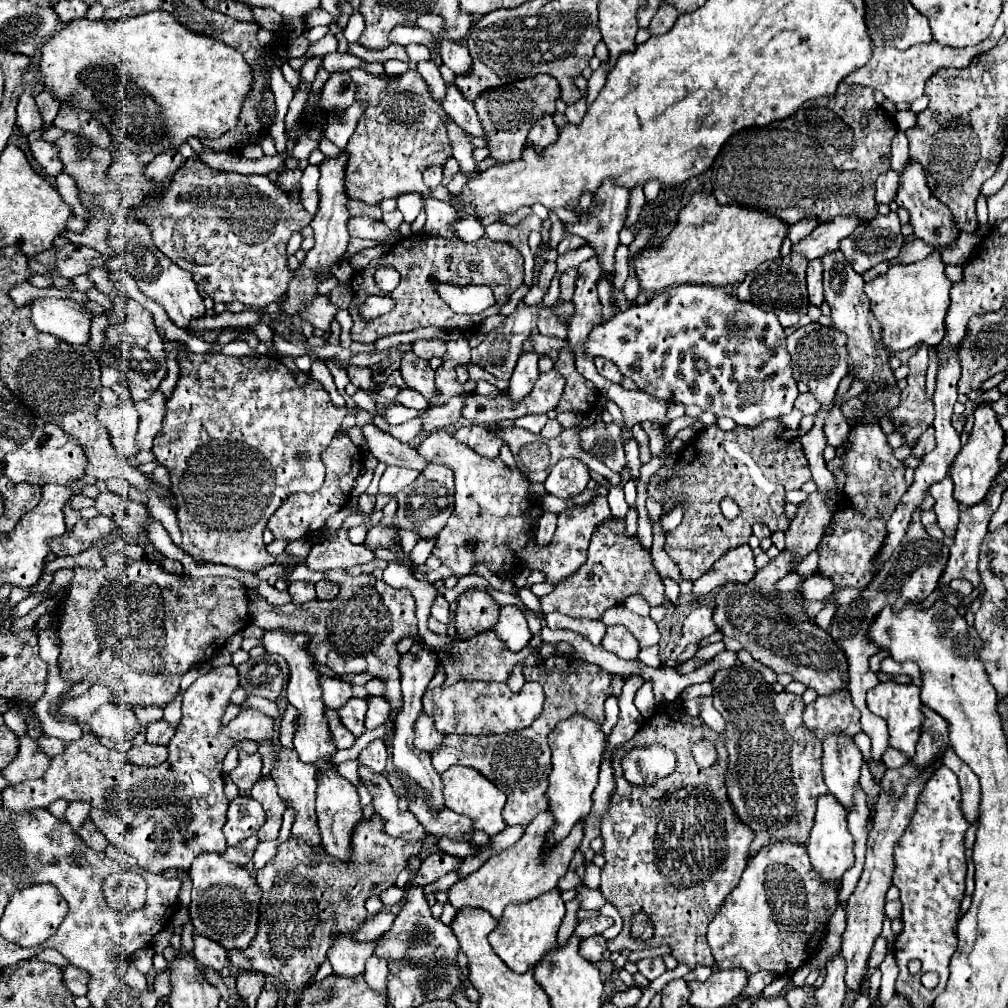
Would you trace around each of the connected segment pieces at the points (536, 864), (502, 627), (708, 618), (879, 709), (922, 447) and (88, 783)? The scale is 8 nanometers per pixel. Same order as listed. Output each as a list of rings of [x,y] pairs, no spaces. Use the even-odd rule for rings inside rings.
[[[540,812],[532,824],[528,824],[524,836],[512,844],[510,848],[492,854],[474,874],[470,874],[466,880],[456,882],[450,890],[448,890],[448,900],[456,910],[462,910],[464,906],[470,908],[482,908],[488,910],[494,918],[502,916],[502,910],[508,904],[520,904],[520,902],[528,902],[552,888],[558,886],[558,880],[566,874],[568,864],[576,852],[576,848],[582,842],[584,836],[584,824],[578,824],[572,828],[572,832],[568,834],[568,838],[564,838],[560,844],[556,844],[556,848],[546,850],[544,852],[544,838],[546,832],[552,826],[552,816],[550,812]]]
[[[516,606],[500,608],[500,618],[494,626],[494,632],[506,642],[510,652],[520,652],[532,640],[532,632],[526,624],[526,618]]]
[[[702,606],[702,608],[692,610],[692,614],[690,614],[690,616],[686,618],[686,622],[684,622],[682,638],[680,638],[680,642],[676,644],[672,656],[670,656],[670,660],[668,660],[666,664],[672,666],[672,660],[674,660],[690,642],[700,642],[700,640],[708,638],[710,634],[714,634],[716,630],[718,630],[716,624],[712,624],[712,608]]]
[[[880,682],[876,688],[872,688],[866,696],[866,706],[872,714],[880,716],[886,720],[888,724],[888,734],[890,734],[890,746],[904,752],[908,758],[914,756],[914,746],[920,738],[920,730],[922,730],[922,712],[920,712],[920,688],[914,684],[902,686],[896,682]]]
[[[928,426],[928,430],[924,432],[924,436],[920,436],[916,448],[914,448],[914,456],[916,458],[922,458],[924,454],[932,452],[932,448],[936,446],[936,438],[934,438],[934,432],[932,432],[932,426]]]
[[[200,676],[182,694],[182,724],[178,726],[178,732],[168,744],[168,760],[162,766],[136,768],[116,748],[106,748],[98,742],[94,734],[84,734],[80,740],[74,740],[62,754],[54,756],[48,772],[42,778],[4,788],[2,790],[4,806],[10,808],[12,812],[24,812],[34,808],[48,808],[58,798],[66,798],[68,802],[86,800],[92,804],[90,820],[96,824],[96,828],[108,838],[108,842],[116,844],[118,848],[134,856],[138,860],[138,866],[146,868],[152,874],[162,874],[168,868],[188,870],[198,854],[226,852],[226,838],[222,832],[226,810],[230,804],[228,798],[224,796],[224,780],[222,780],[222,760],[226,752],[242,740],[254,740],[258,744],[262,740],[270,742],[274,740],[274,718],[268,718],[258,710],[246,710],[240,712],[228,726],[222,726],[220,718],[224,716],[224,710],[226,708],[220,708],[216,704],[204,704],[204,676]],[[164,830],[170,836],[172,846],[162,856],[160,846],[166,836]]]

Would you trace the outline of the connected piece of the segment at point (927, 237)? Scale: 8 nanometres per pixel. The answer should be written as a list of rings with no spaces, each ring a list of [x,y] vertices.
[[[908,160],[906,168],[900,172],[900,188],[898,188],[896,196],[894,196],[894,202],[900,208],[908,210],[910,224],[914,226],[914,236],[916,238],[920,238],[920,240],[924,240],[928,244],[934,244],[934,246],[948,246],[958,236],[958,228],[956,228],[954,220],[952,220],[950,210],[936,196],[932,196],[928,184],[926,184],[924,170],[914,160]]]

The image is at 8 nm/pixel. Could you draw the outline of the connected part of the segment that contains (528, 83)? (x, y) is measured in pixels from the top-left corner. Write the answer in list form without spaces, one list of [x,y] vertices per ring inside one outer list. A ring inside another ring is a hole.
[[[544,74],[514,82],[512,88],[494,88],[478,96],[474,106],[490,142],[488,146],[490,156],[496,162],[520,160],[526,148],[526,136],[532,124],[536,124],[540,116],[554,116],[558,98],[560,98],[560,86],[556,84],[556,80],[552,80],[552,76],[544,76]]]

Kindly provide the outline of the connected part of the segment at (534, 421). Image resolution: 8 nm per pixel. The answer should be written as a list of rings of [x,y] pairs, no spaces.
[[[528,414],[528,416],[522,416],[520,420],[516,420],[514,424],[518,426],[518,428],[524,428],[524,430],[528,430],[528,432],[534,432],[534,434],[540,434],[540,430],[544,428],[544,424],[546,424],[546,414]]]

